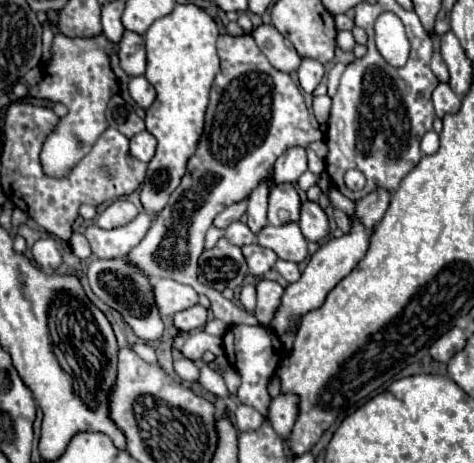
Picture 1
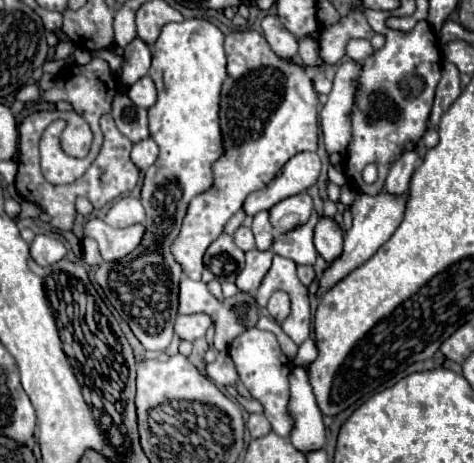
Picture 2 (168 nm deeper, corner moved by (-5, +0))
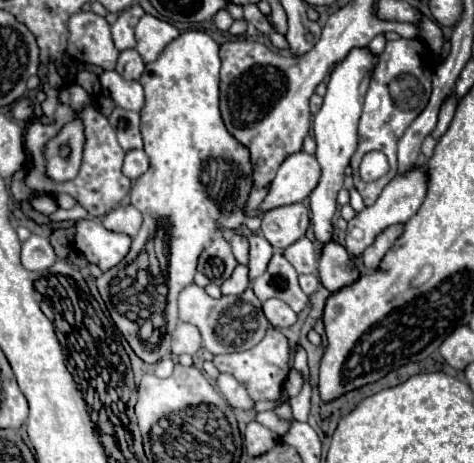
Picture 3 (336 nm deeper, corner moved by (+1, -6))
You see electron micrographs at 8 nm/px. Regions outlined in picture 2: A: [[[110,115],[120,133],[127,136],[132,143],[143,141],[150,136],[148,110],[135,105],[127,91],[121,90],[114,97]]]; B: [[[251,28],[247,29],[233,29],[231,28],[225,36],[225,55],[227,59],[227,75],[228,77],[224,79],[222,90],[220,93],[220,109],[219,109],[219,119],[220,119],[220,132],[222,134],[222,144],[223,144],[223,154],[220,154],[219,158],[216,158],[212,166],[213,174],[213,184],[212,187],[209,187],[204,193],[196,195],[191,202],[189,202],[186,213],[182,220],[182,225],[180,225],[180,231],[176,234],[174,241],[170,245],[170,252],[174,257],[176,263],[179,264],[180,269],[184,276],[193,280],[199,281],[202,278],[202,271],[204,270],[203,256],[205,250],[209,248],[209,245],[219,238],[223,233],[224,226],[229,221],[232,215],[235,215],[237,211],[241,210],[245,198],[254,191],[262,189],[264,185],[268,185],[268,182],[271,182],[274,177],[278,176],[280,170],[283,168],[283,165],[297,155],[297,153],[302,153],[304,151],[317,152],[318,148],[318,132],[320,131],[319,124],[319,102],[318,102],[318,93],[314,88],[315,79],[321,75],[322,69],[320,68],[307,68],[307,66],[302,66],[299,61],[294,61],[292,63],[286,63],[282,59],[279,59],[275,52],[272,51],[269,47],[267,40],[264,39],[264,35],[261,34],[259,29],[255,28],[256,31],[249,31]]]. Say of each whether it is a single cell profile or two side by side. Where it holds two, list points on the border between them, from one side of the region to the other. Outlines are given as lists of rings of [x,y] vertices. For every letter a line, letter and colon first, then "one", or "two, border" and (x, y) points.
A: one
B: one

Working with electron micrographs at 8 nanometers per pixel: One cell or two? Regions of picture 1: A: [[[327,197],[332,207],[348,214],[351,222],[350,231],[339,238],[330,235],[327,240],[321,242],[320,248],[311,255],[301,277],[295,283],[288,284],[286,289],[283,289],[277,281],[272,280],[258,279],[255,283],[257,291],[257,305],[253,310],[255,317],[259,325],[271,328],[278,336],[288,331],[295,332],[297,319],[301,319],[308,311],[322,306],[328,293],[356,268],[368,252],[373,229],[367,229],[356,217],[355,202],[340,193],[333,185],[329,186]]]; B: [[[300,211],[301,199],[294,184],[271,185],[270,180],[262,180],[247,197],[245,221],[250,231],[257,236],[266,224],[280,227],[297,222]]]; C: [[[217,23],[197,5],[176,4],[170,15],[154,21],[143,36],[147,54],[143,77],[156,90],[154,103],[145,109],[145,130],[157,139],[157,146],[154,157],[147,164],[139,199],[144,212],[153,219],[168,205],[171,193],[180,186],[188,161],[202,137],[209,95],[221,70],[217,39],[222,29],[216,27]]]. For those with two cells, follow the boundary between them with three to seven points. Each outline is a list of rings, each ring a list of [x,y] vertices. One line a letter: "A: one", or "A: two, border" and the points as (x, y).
A: two, border (285, 289), (269, 324), (270, 327)
B: two, border (270, 184), (266, 206), (267, 223)
C: one

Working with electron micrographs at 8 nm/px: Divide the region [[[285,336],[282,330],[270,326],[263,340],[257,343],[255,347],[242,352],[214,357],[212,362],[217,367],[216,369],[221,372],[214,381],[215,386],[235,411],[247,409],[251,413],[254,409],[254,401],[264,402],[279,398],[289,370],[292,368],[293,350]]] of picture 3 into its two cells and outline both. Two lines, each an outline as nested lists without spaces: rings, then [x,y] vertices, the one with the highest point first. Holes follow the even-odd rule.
[[[270,326],[263,340],[255,347],[242,352],[233,352],[233,354],[217,355],[212,362],[219,372],[229,374],[242,383],[254,401],[277,400],[292,368],[293,350],[285,336],[282,330]]]
[[[221,373],[214,383],[223,397],[225,397],[225,400],[229,402],[231,408],[234,408],[235,411],[239,412],[239,409],[247,409],[249,413],[253,411],[254,399],[251,399],[245,390],[245,386],[239,383],[235,377]]]

